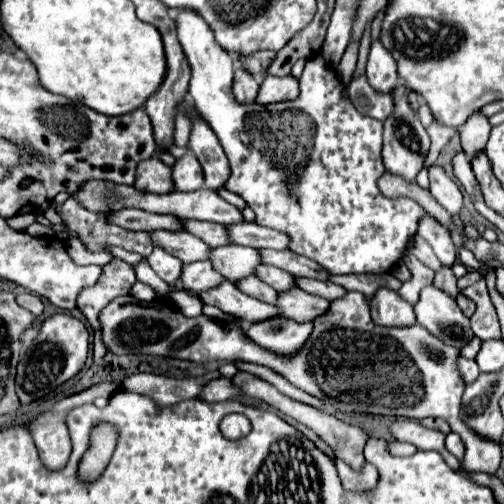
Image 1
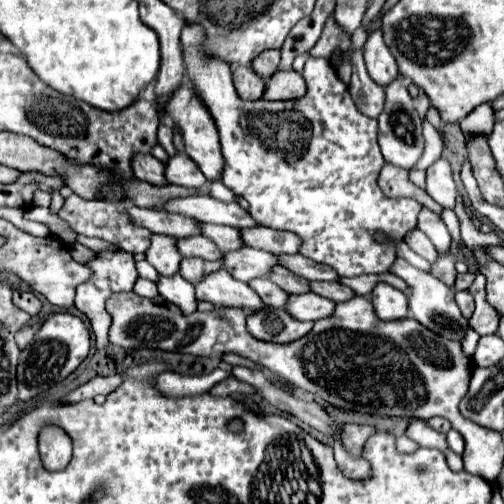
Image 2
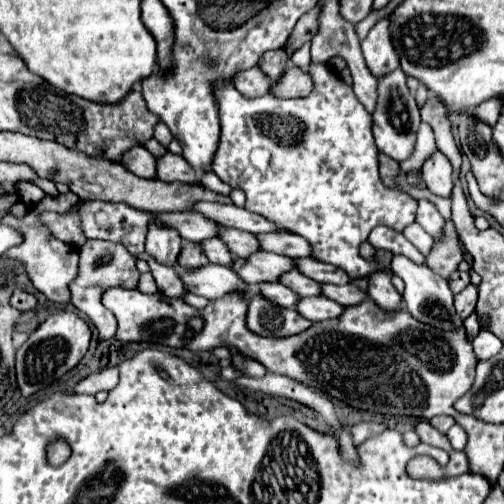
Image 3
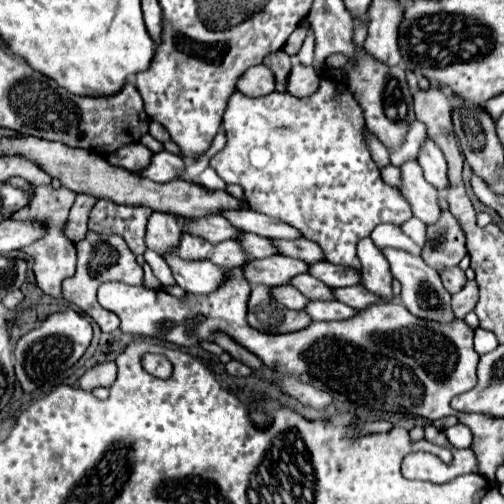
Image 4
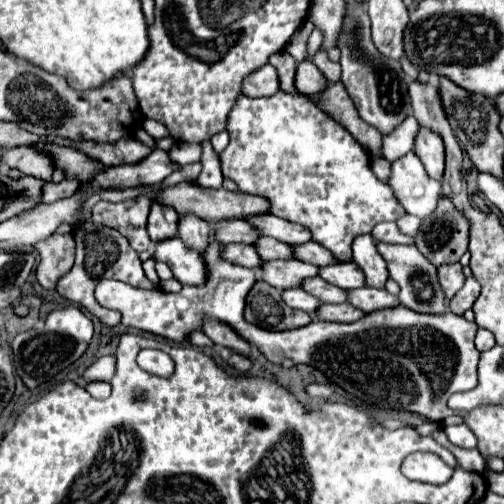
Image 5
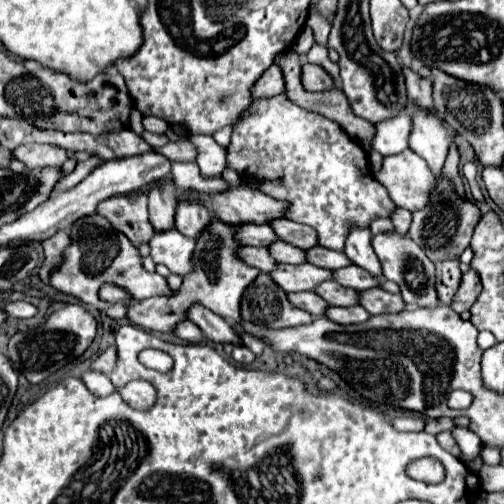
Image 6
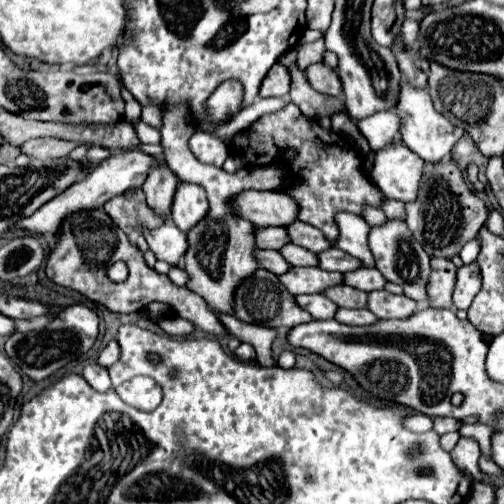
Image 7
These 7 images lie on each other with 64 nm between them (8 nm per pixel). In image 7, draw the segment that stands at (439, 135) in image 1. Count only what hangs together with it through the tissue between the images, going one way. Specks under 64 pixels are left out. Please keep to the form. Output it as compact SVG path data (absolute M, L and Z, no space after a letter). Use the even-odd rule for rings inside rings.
M390 110L376 112L376 114L368 116L368 118L358 120L358 128L368 138L372 150L382 148L384 144L390 144L390 142L394 142L398 138L396 114L390 112Z

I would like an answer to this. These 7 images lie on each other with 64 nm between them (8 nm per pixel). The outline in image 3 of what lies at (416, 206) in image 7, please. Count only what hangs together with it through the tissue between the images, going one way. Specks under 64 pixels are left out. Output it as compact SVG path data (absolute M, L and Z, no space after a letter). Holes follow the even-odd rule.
M448 220L444 224L444 236L440 240L434 240L434 246L426 256L426 266L432 268L442 278L448 278L458 268L458 262L462 262L462 258L464 252L458 232L454 228L454 222Z

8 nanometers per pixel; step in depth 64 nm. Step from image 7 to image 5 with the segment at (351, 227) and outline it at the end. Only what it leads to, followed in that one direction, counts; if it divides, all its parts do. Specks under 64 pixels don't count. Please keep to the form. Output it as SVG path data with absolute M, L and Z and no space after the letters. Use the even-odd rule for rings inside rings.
M360 234L354 238L352 262L364 270L370 288L384 288L388 280L388 270L384 268L384 258L378 256L374 238L370 234Z

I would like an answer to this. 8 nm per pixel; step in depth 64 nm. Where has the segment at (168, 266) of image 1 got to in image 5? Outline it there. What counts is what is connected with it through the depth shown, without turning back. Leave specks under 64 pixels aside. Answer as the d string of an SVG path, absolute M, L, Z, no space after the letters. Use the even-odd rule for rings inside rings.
M152 202L150 216L148 216L148 232L152 242L164 240L164 236L176 236L178 234L176 220L178 220L178 212L172 206Z

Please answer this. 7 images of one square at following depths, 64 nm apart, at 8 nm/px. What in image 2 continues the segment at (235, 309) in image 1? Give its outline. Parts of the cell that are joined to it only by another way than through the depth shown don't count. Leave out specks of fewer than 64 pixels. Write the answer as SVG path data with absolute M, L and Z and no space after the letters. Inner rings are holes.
M224 268L210 272L194 284L194 288L198 300L208 300L214 306L236 306L246 312L256 312L262 308L260 296L246 282L232 278Z

